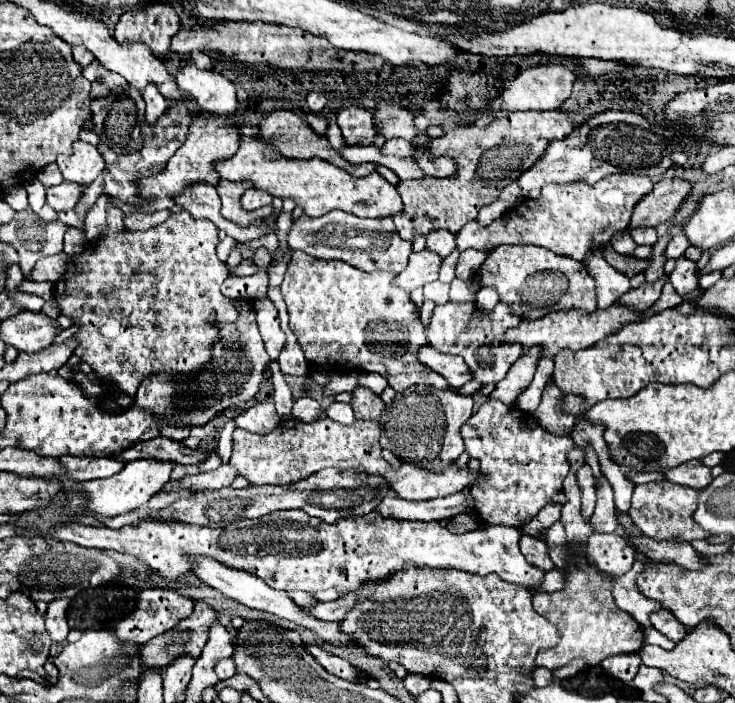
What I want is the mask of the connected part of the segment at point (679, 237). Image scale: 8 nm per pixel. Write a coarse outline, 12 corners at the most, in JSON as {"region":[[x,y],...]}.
{"region":[[682,228],[674,236],[666,248],[666,258],[678,258],[690,246]]}

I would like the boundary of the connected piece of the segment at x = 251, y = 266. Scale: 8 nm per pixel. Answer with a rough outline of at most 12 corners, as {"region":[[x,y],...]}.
{"region":[[243,260],[231,276],[251,276],[261,268],[252,261]]}

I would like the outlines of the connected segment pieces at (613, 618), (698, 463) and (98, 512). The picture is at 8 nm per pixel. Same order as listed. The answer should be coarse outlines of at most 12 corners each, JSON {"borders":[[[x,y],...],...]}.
{"borders":[[[572,556],[562,592],[534,610],[562,640],[536,664],[590,666],[642,648],[642,628],[618,610],[610,576]],[[702,460],[662,470],[666,480],[704,490],[712,472]],[[134,460],[118,476],[82,482],[96,518],[146,504],[174,462]]]}

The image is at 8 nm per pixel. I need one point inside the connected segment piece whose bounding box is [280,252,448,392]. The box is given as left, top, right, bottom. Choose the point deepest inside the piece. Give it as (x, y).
(344, 319)

